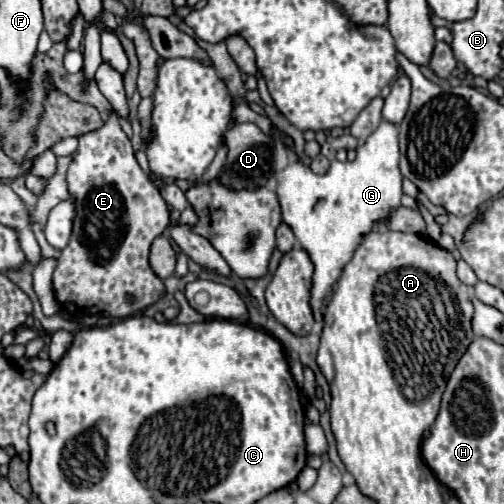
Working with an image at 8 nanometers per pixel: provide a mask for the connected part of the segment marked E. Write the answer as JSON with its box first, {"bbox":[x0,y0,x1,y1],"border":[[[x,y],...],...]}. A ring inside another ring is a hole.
{"bbox":[54,112,168,320],"border":[[[114,112],[100,130],[84,134],[78,140],[80,146],[70,162],[66,176],[70,196],[76,198],[76,218],[72,238],[62,250],[58,266],[54,270],[56,300],[66,312],[74,314],[74,318],[108,312],[112,318],[118,320],[140,314],[144,308],[156,304],[164,294],[164,282],[152,272],[148,264],[148,254],[154,238],[168,228],[168,206],[160,190],[138,166],[130,138],[122,132]]]}

